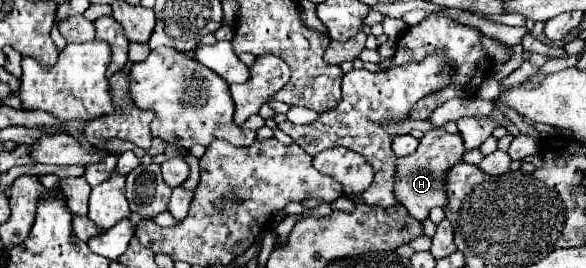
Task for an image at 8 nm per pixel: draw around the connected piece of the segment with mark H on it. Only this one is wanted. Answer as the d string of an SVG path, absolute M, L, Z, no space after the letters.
M431 130L427 132L419 148L405 158L405 164L395 164L395 198L401 206L407 208L407 212L417 218L425 220L429 218L431 208L435 206L447 206L447 192L445 192L445 178L447 172L461 162L463 158L463 140L459 134L447 134L445 130Z

